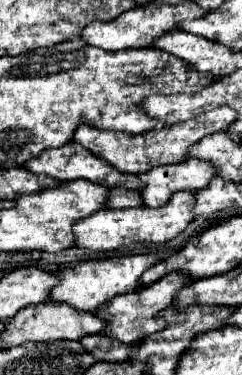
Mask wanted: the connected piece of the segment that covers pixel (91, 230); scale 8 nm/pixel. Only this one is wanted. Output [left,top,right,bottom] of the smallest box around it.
[73,192,193,250]

